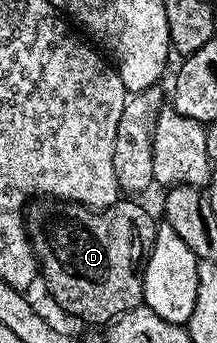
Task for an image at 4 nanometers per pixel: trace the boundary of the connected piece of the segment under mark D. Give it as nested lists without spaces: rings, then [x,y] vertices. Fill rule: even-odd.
[[[49,197],[39,198],[37,201],[31,202],[25,208],[24,218],[26,221],[26,235],[30,239],[30,244],[34,250],[34,255],[38,259],[38,270],[40,272],[41,282],[46,282],[46,291],[54,298],[54,303],[62,311],[67,311],[70,315],[75,315],[78,319],[90,323],[86,325],[109,325],[114,320],[119,319],[124,313],[128,313],[132,309],[143,306],[142,297],[142,273],[146,266],[146,257],[150,254],[150,249],[154,245],[154,232],[156,230],[156,219],[153,219],[144,208],[138,204],[138,201],[130,201],[134,203],[125,203],[119,201],[111,207],[103,207],[101,209],[91,209],[80,205],[79,203],[69,203],[66,199],[51,199]]]

